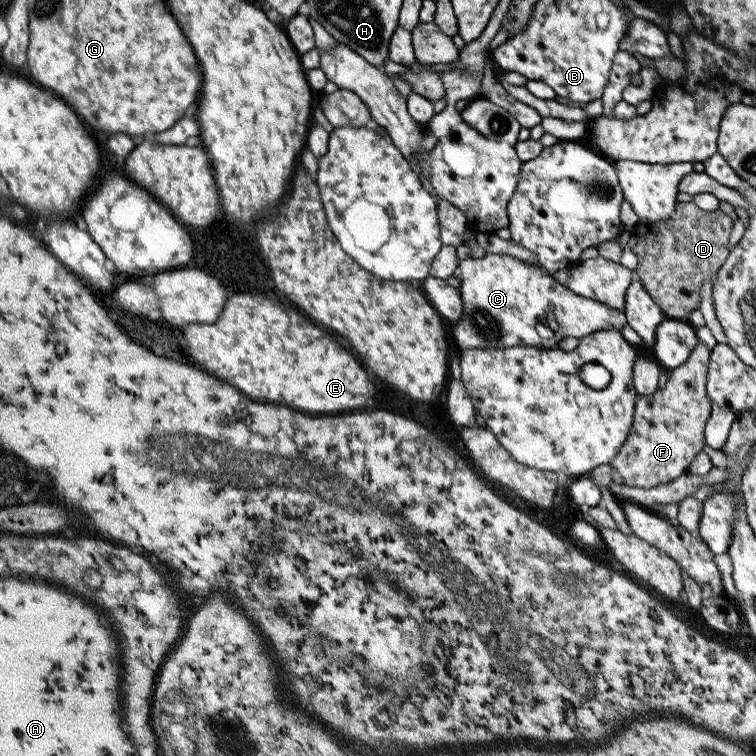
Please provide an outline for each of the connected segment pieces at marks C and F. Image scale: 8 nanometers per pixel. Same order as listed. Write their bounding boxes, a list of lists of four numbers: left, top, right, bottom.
[[450,253,627,349],[611,341,712,489]]

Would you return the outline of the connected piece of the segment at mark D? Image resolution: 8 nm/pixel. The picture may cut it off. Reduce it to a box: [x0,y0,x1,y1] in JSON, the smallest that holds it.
[627,201,732,321]

